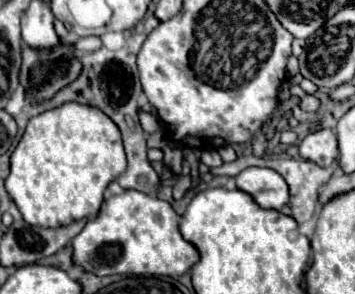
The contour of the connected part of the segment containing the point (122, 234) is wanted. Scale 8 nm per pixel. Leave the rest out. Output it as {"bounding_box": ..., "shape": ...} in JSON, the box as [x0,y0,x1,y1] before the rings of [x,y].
{"bounding_box":[74,190,200,278],"shape":[[[136,190],[108,196],[100,214],[74,238],[74,262],[96,276],[144,274],[180,278],[200,260],[200,254],[178,232],[178,220],[180,216],[174,208],[156,196]]]}

